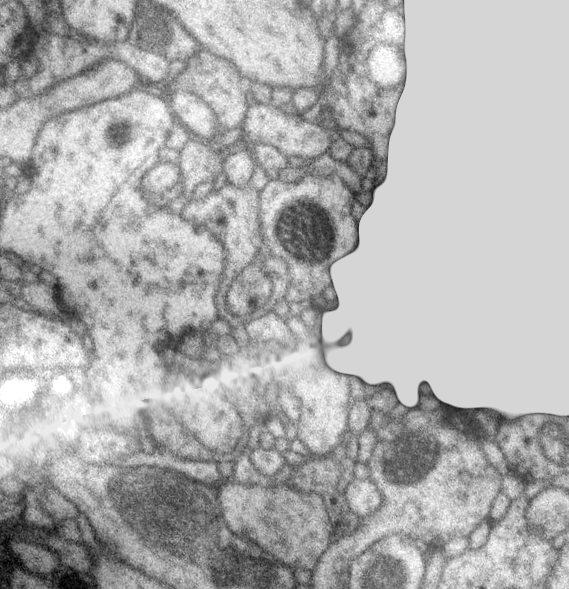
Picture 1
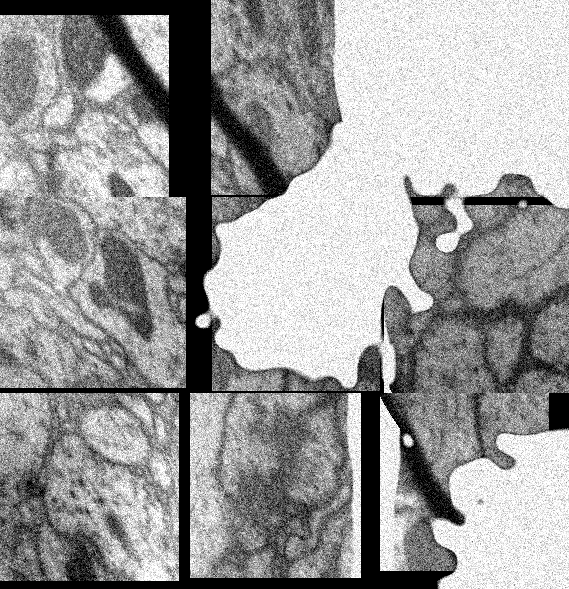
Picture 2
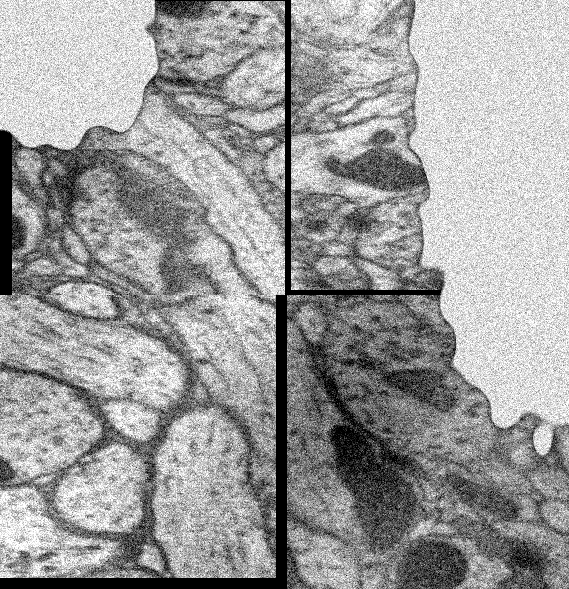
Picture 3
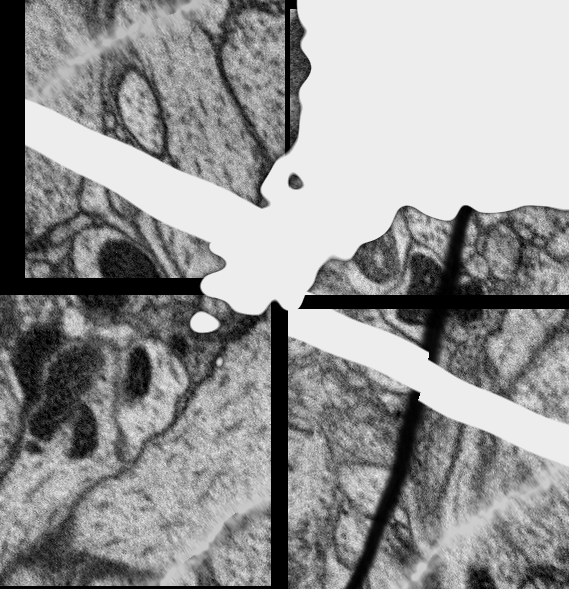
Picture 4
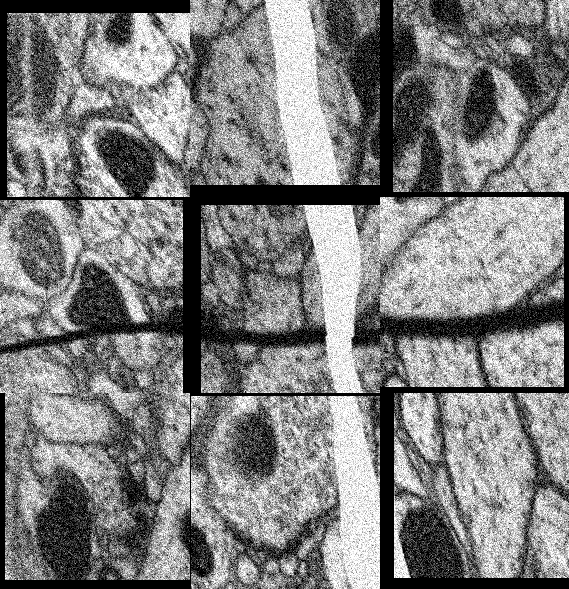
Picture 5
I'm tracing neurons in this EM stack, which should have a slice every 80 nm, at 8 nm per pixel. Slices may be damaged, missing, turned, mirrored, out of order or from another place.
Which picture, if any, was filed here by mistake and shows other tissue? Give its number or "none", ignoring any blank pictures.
1

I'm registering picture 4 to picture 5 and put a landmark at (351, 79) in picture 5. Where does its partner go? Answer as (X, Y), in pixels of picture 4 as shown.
(9, 367)

